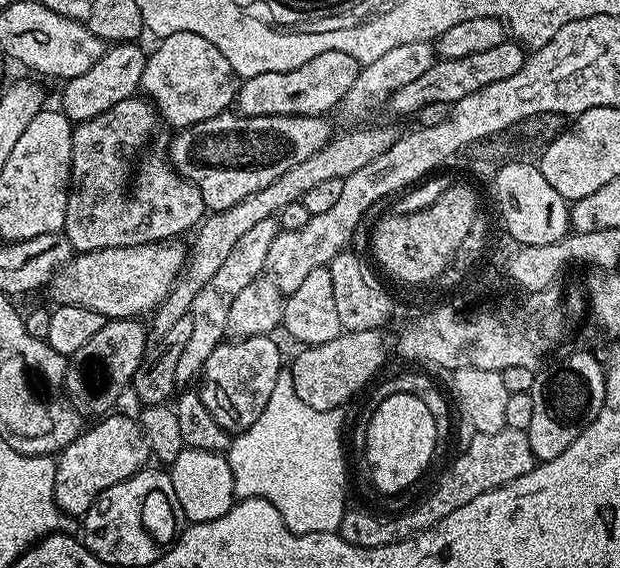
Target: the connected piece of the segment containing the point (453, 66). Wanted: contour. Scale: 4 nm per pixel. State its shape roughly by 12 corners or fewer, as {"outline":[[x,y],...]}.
{"outline":[[514,39],[463,59],[439,59],[396,89],[389,105],[415,113],[521,71]]}

